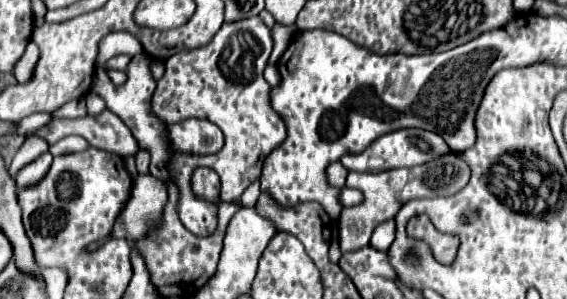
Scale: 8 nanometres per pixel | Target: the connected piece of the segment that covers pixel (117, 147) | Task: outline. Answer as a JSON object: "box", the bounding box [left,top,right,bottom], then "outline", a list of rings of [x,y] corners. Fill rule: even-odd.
{"box":[29,111,139,157],"outline":[[[103,111],[95,117],[81,117],[81,119],[53,119],[45,127],[29,133],[39,135],[49,141],[49,145],[57,143],[59,139],[67,135],[81,135],[85,137],[93,147],[117,153],[121,157],[135,155],[139,151],[139,145],[131,133],[131,129],[123,123],[121,117],[117,117],[111,111]]]}

